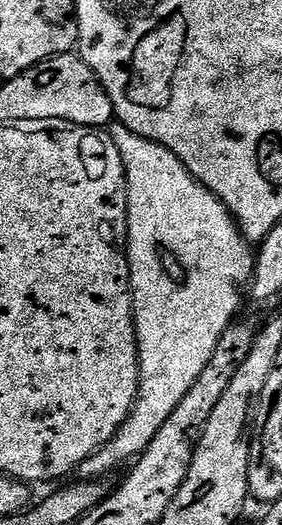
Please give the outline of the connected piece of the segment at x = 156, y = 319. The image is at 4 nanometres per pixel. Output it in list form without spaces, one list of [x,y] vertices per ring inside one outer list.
[[[113,122],[110,124],[108,128],[108,134],[111,139],[113,139],[114,144],[116,145],[116,149],[120,149],[120,157],[124,161],[124,165],[126,166],[126,196],[128,197],[128,217],[126,218],[126,255],[128,258],[130,258],[130,294],[134,296],[134,326],[138,333],[138,401],[136,404],[136,409],[131,411],[128,418],[124,421],[124,425],[120,425],[120,429],[113,435],[113,437],[107,441],[107,443],[104,444],[100,448],[100,450],[95,451],[93,455],[90,456],[89,459],[86,459],[81,466],[79,467],[79,474],[81,475],[81,478],[86,481],[91,480],[101,480],[104,476],[109,473],[109,471],[114,471],[117,469],[117,467],[122,467],[127,464],[129,464],[131,461],[137,460],[139,456],[142,456],[145,451],[148,449],[148,447],[152,444],[153,439],[156,437],[156,435],[159,433],[160,429],[164,426],[164,421],[168,420],[168,417],[171,416],[173,412],[175,412],[176,407],[180,405],[180,401],[183,400],[186,394],[189,393],[189,390],[192,389],[192,385],[195,384],[196,379],[200,377],[200,373],[203,372],[204,367],[208,365],[209,361],[212,359],[213,351],[216,349],[216,345],[220,341],[220,337],[223,335],[223,333],[228,330],[230,327],[230,324],[235,322],[236,316],[234,315],[238,311],[238,306],[242,303],[242,295],[244,299],[244,292],[247,290],[248,284],[253,280],[254,278],[254,265],[256,262],[256,255],[255,252],[252,250],[251,244],[247,243],[246,238],[242,235],[242,232],[238,230],[237,223],[234,222],[233,215],[230,214],[230,211],[228,208],[222,204],[217,197],[213,193],[210,192],[206,188],[206,186],[202,183],[199,183],[197,179],[195,179],[193,173],[191,173],[190,170],[187,169],[181,163],[180,160],[178,160],[175,155],[173,155],[168,148],[162,147],[159,145],[159,143],[153,143],[151,139],[145,139],[144,137],[140,137],[136,133],[132,133],[127,129],[127,127],[124,126],[124,124],[120,122]]]

